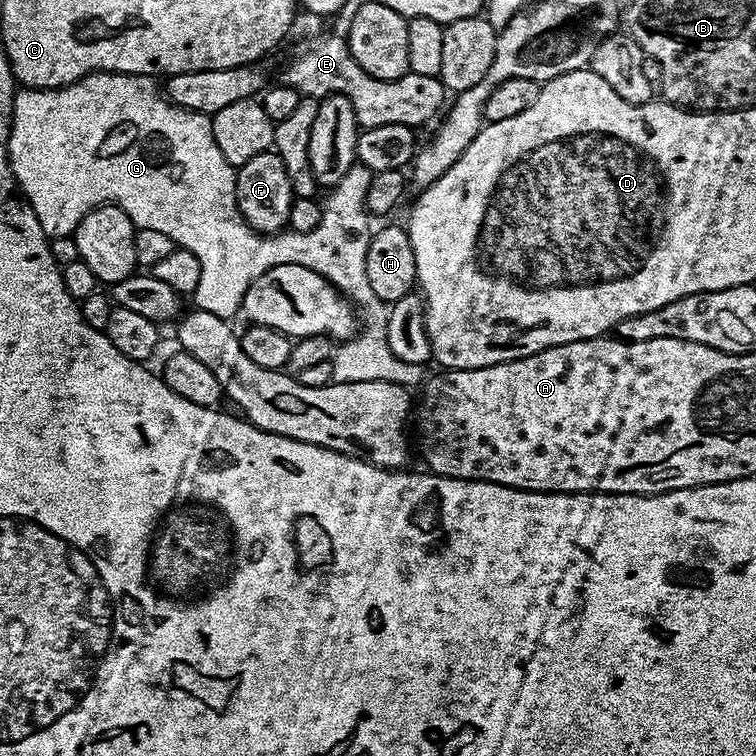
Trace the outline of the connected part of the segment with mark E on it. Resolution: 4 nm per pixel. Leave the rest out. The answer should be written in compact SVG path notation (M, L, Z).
M343 35L320 36L317 40L310 41L285 66L282 80L283 83L288 84L290 87L297 88L301 96L315 96L317 98L345 96L350 98L350 106L354 106L356 123L361 129L373 128L374 126L410 126L413 130L416 130L419 129L419 124L434 119L436 111L440 107L442 107L441 109L445 107L444 96L446 97L446 89L439 76L414 74L408 71L405 76L397 80L374 78L370 74L366 74L366 70L362 70L362 66L358 66L358 62L354 62L354 54L350 54L347 39Z

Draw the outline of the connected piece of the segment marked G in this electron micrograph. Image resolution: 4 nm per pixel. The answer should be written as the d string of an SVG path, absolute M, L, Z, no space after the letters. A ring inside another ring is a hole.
M92 72L90 75L81 78L78 82L68 84L65 88L21 87L17 91L16 99L12 101L12 126L8 129L7 146L8 163L12 166L12 173L16 175L16 183L20 185L20 191L24 199L27 200L28 205L34 210L34 214L38 218L45 236L49 238L72 236L75 233L76 227L82 222L82 218L86 218L86 214L90 214L90 210L101 208L103 204L116 204L132 219L133 224L137 228L158 230L161 234L166 234L176 243L178 248L190 250L190 254L194 254L194 258L198 258L198 262L202 262L202 282L198 286L198 290L194 293L194 301L196 300L195 307L199 311L206 314L214 314L218 318L227 321L231 321L233 319L232 315L235 312L239 313L243 309L246 290L250 290L250 286L262 274L266 274L266 270L270 270L274 266L282 266L283 264L306 266L306 270L314 270L318 274L322 274L322 278L329 280L338 291L344 293L349 301L358 309L358 316L362 321L358 328L358 334L350 340L343 341L335 349L331 359L332 378L335 383L394 382L395 384L400 384L403 388L412 390L415 389L414 386L416 383L419 385L425 379L425 365L402 362L402 358L394 358L394 350L390 350L390 342L386 342L389 305L385 301L380 300L378 294L374 294L374 289L370 286L370 278L366 278L366 250L370 246L374 231L374 224L369 217L368 207L366 206L366 192L370 190L370 182L374 174L359 162L353 164L352 169L329 191L332 193L329 194L328 200L325 199L323 201L322 222L318 222L318 226L314 230L310 230L309 232L285 230L283 232L261 234L253 230L244 221L242 214L236 208L237 169L233 168L230 162L226 162L222 150L218 150L218 142L214 142L212 118L201 112L191 112L185 108L179 108L176 104L169 102L168 97L162 91L161 85L153 77L131 76L130 74L122 74L121 72Z

